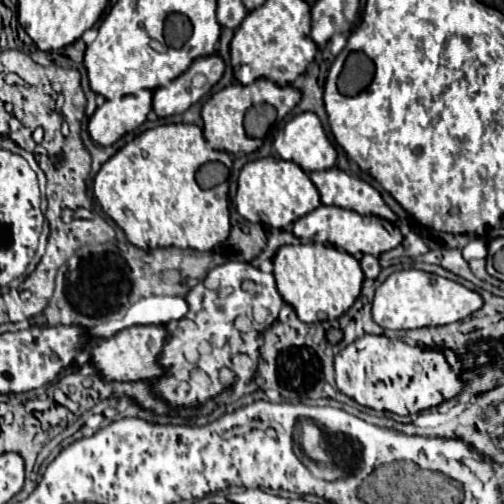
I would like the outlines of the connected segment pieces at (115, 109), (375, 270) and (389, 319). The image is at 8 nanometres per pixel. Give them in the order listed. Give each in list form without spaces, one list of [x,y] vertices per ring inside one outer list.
[[[139,90],[137,94],[107,100],[89,120],[91,138],[101,146],[117,142],[123,134],[145,122],[147,114],[151,112],[151,98],[151,90]]]
[[[367,254],[367,256],[361,258],[361,268],[363,268],[363,272],[365,272],[367,278],[377,278],[379,272],[381,272],[379,260],[375,256],[371,256],[371,254]]]
[[[399,270],[393,272],[375,292],[373,320],[389,330],[411,330],[423,326],[443,326],[459,322],[483,308],[483,298],[475,290],[465,288],[455,280],[435,276],[435,284],[429,284],[429,274],[423,270]]]

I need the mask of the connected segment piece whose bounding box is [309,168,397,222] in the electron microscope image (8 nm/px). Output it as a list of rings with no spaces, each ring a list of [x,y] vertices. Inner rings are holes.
[[[339,168],[311,172],[309,178],[317,186],[323,204],[349,208],[359,214],[375,214],[391,222],[397,220],[381,194],[361,178],[355,178]]]

